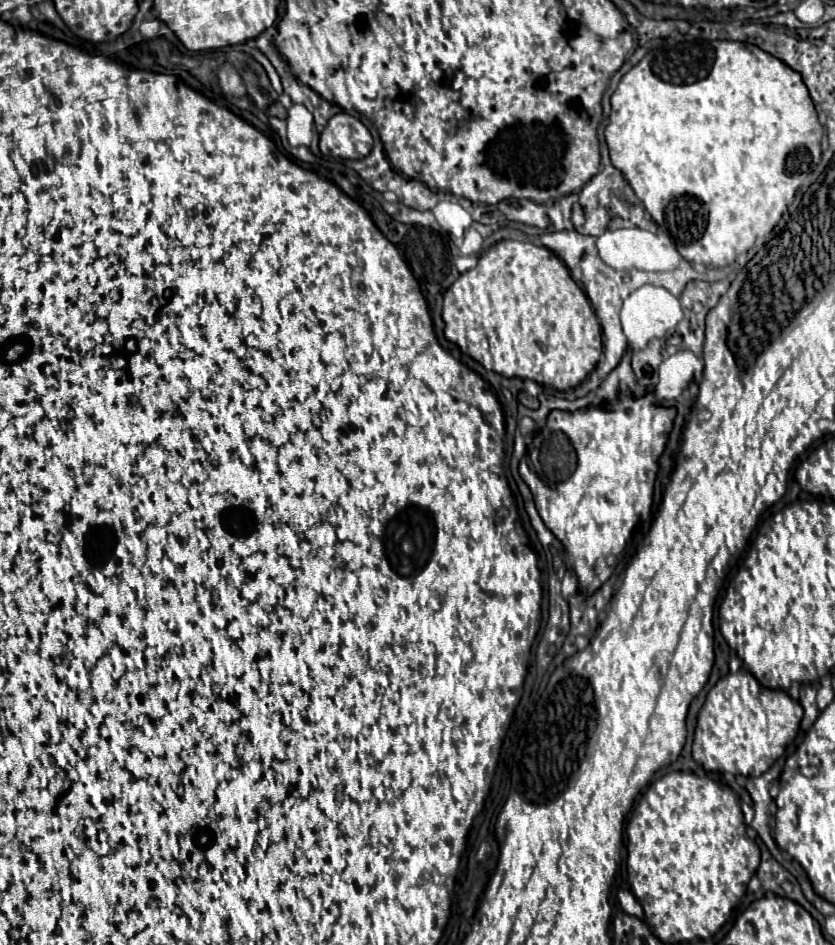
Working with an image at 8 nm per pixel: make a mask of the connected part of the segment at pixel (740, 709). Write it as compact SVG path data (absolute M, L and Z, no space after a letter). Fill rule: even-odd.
M740 670L736 674L722 676L710 688L710 692L706 694L704 706L698 712L692 756L708 772L714 772L714 770L716 772L730 772L730 774L742 774L748 778L762 776L784 754L786 746L796 738L802 716L804 716L804 710L802 710L800 702L792 700L788 696L788 692L784 692L784 690L764 688L750 672Z

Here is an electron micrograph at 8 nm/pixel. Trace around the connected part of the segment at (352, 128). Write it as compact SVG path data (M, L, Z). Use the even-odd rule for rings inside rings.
M340 112L322 130L320 150L336 158L364 158L372 150L372 134L356 116Z

